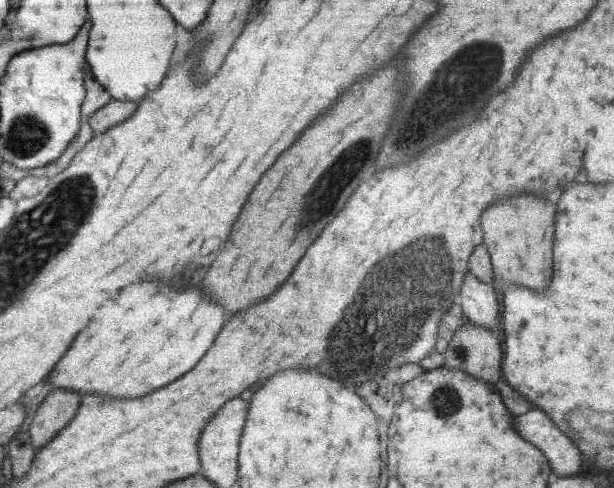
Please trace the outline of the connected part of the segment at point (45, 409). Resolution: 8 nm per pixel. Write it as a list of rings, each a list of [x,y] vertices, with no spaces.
[[[59,387],[49,392],[37,407],[29,425],[28,433],[32,440],[33,452],[39,450],[39,446],[47,444],[47,440],[51,440],[69,424],[82,402],[82,397],[77,391]]]

